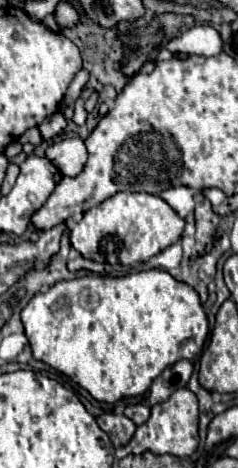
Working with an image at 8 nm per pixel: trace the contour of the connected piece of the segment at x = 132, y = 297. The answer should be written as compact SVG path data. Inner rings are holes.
M160 269L130 273L124 277L88 275L70 281L54 283L46 293L38 293L22 311L24 333L30 341L32 355L48 363L74 383L82 385L94 399L116 403L126 397L144 395L152 381L174 361L194 359L208 337L208 319L198 293L176 281Z

